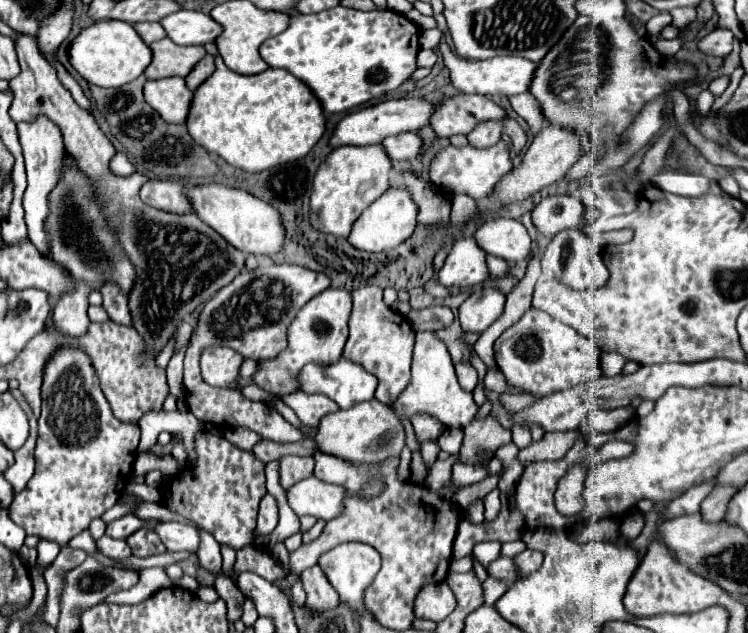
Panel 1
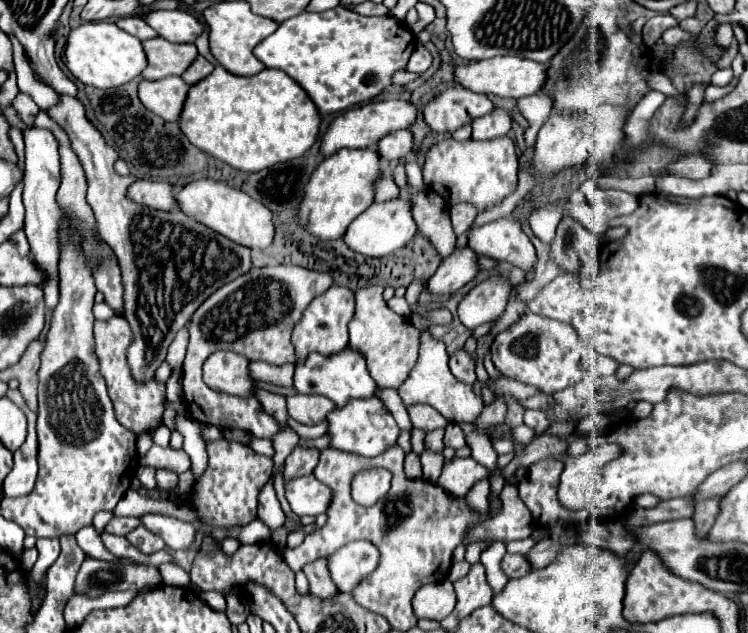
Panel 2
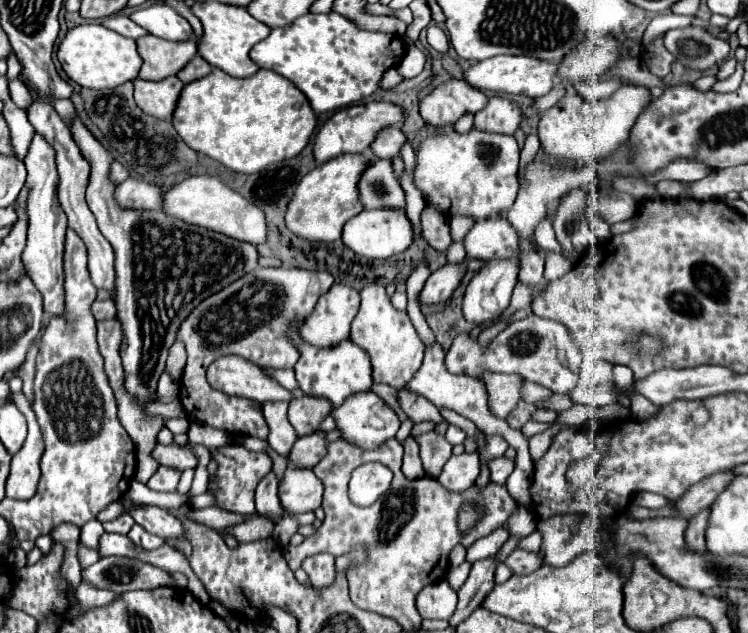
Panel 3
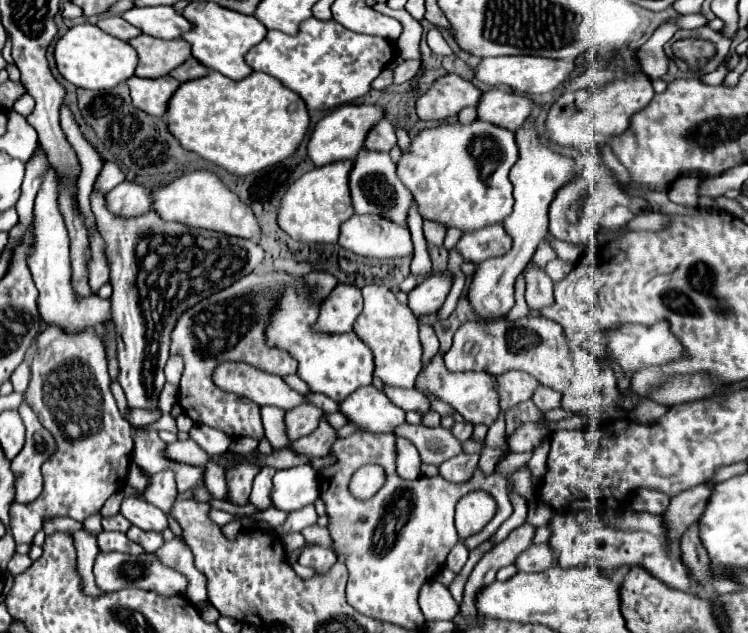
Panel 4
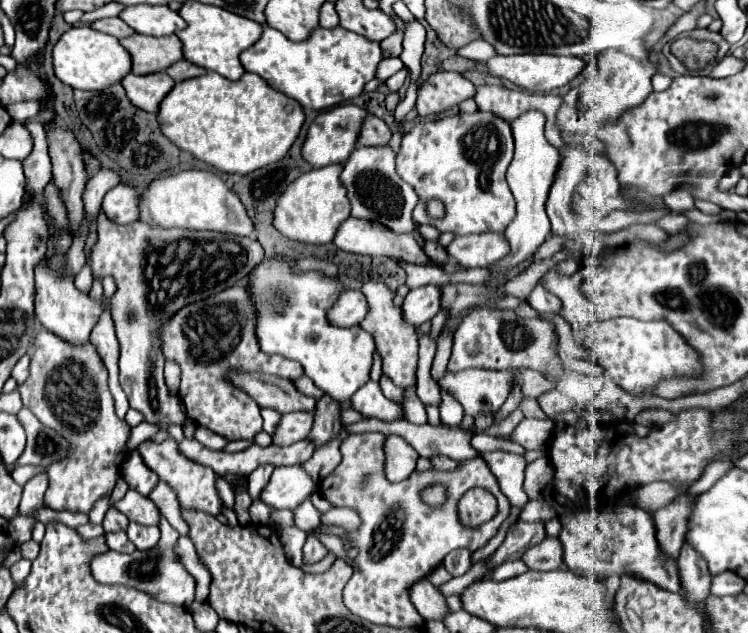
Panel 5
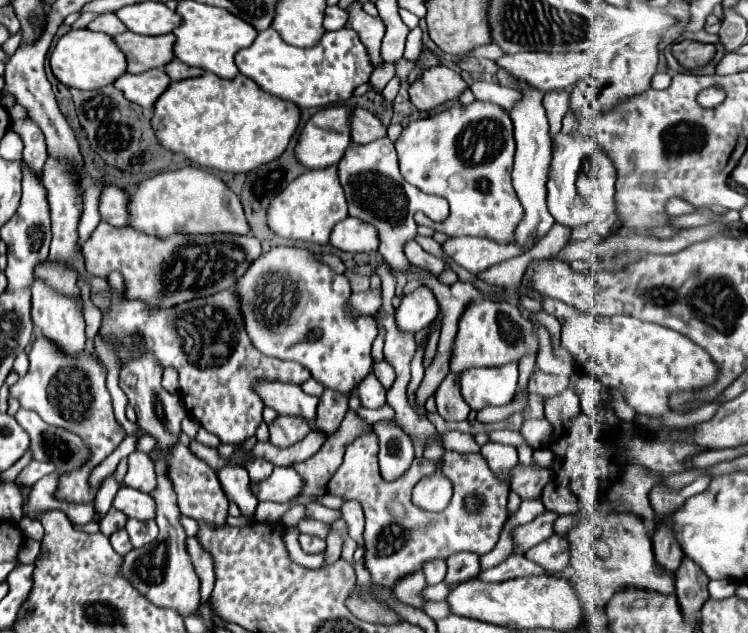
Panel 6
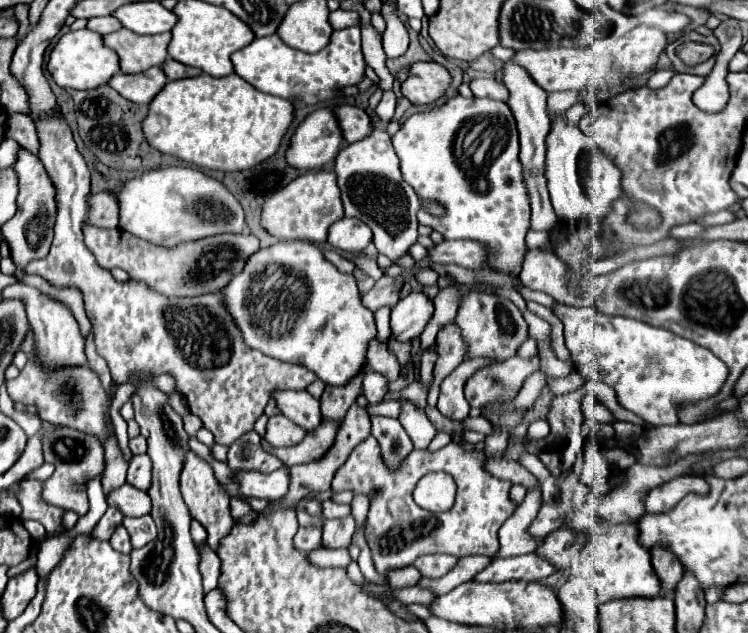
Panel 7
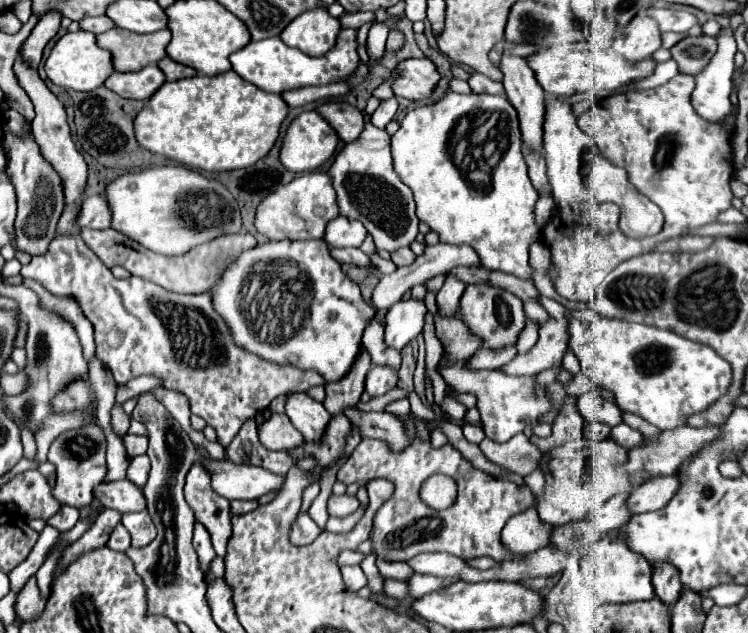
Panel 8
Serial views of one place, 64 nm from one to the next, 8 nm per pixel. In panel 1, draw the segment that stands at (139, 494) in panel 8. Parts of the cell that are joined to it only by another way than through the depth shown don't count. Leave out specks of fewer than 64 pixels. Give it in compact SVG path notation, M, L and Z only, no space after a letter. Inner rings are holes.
M162 522L160 528L156 528L156 534L162 538L164 546L168 550L184 550L190 554L198 552L200 546L200 532L198 528L184 524L184 522Z

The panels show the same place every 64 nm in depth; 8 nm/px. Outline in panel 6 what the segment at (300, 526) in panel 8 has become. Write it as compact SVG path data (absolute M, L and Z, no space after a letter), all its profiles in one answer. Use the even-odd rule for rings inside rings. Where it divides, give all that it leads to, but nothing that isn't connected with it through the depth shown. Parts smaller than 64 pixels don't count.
M300 536L300 546L306 554L318 554L326 550L326 542L316 536Z

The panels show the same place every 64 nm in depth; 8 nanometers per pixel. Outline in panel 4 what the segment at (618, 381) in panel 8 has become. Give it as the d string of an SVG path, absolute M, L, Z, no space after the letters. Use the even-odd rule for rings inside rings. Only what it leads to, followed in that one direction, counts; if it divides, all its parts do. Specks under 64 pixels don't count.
M528 264L524 270L524 280L526 280L526 302L532 310L544 308L552 304L552 280L546 276L544 268L536 264ZM658 322L654 326L638 326L638 324L626 324L624 328L612 330L610 332L610 354L612 354L612 362L620 364L626 372L634 374L636 370L644 368L644 366L652 366L652 364L666 364L668 360L674 360L678 356L682 356L680 352L680 342L672 336L672 332L668 332L668 324Z

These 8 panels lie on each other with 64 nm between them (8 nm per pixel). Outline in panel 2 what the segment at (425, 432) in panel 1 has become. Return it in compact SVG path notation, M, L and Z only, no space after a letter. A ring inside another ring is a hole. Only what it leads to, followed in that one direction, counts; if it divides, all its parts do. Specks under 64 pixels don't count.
M416 404L408 408L410 420L414 424L414 428L420 428L424 432L432 432L436 428L446 428L446 418L442 418L434 408L426 406L426 404Z

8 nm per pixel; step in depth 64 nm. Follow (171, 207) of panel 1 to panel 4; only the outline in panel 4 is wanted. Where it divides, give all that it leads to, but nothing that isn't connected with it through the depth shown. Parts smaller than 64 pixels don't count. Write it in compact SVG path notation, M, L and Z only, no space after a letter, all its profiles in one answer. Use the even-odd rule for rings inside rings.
M124 180L106 194L106 204L110 212L124 218L132 218L152 210L152 194L142 184Z

